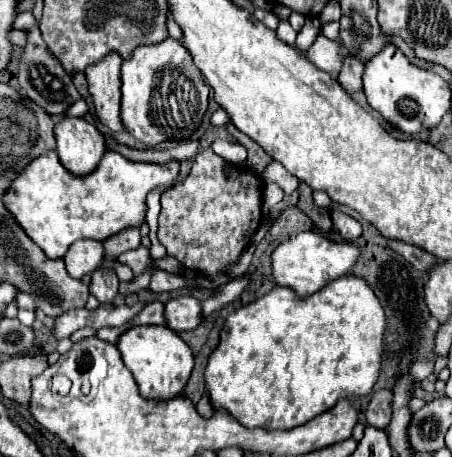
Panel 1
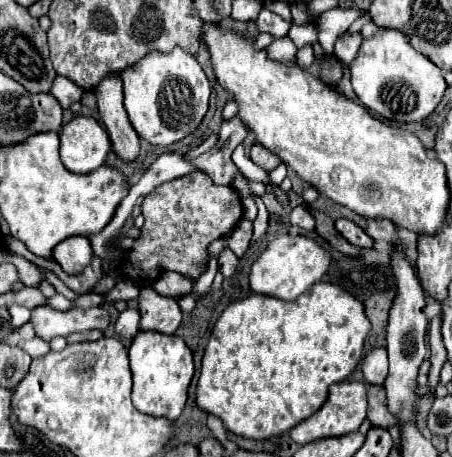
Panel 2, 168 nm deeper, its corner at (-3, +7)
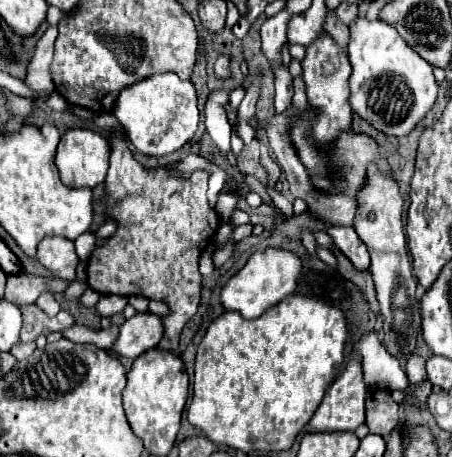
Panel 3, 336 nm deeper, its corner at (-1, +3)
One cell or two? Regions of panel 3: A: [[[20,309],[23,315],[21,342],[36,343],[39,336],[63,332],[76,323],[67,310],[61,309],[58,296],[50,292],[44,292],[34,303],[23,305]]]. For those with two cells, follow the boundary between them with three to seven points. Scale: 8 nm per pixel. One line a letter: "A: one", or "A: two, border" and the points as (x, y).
A: two, border (33, 303), (52, 316), (61, 310)

